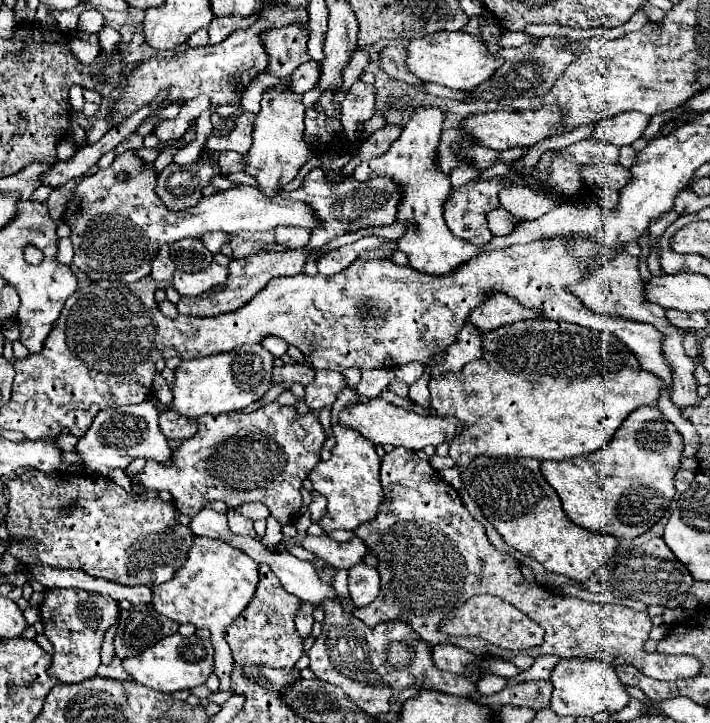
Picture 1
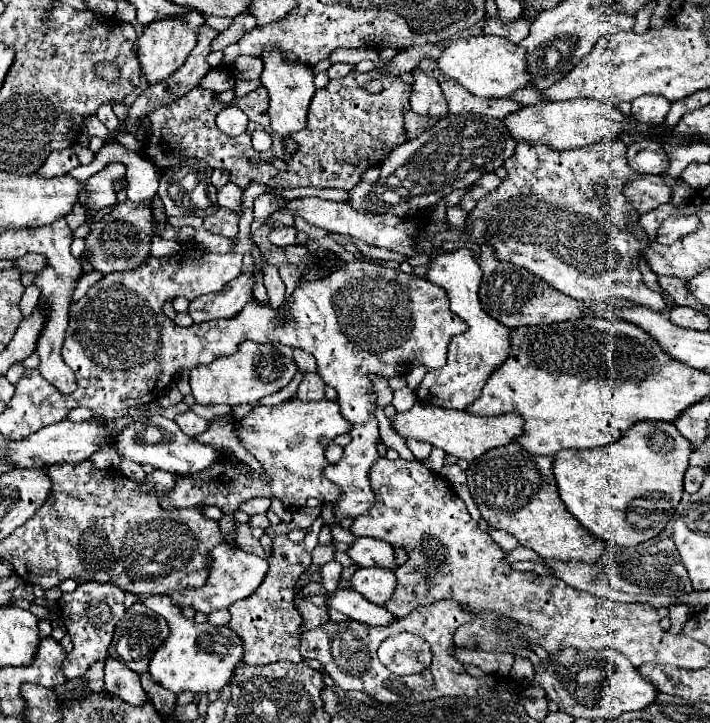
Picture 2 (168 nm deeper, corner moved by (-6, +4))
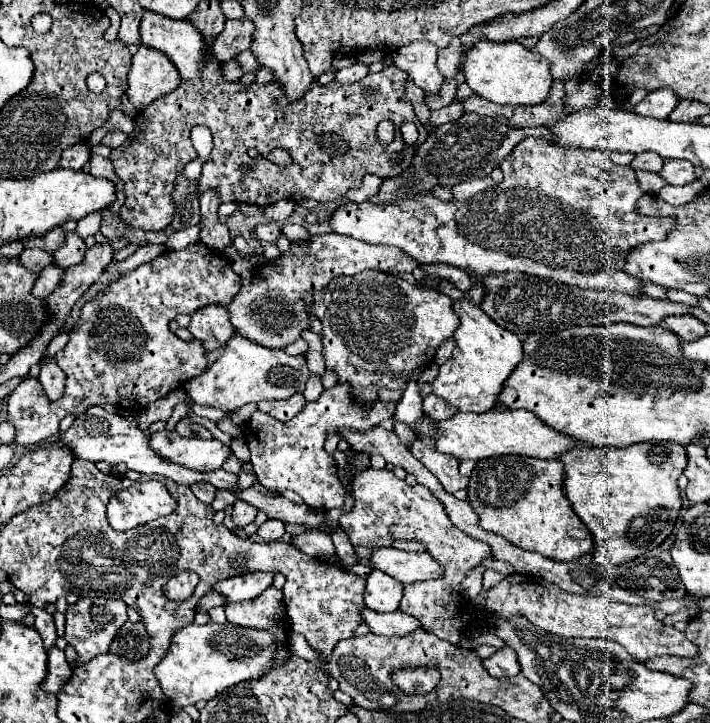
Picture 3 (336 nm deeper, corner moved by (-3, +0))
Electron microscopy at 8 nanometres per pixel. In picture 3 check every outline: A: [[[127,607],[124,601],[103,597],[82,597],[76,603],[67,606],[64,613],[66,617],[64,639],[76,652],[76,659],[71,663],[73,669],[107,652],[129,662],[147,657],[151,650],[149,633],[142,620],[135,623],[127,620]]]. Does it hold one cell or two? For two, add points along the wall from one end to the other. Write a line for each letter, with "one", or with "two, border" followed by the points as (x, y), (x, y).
A: two, border (128, 620), (116, 631), (108, 644), (108, 651)

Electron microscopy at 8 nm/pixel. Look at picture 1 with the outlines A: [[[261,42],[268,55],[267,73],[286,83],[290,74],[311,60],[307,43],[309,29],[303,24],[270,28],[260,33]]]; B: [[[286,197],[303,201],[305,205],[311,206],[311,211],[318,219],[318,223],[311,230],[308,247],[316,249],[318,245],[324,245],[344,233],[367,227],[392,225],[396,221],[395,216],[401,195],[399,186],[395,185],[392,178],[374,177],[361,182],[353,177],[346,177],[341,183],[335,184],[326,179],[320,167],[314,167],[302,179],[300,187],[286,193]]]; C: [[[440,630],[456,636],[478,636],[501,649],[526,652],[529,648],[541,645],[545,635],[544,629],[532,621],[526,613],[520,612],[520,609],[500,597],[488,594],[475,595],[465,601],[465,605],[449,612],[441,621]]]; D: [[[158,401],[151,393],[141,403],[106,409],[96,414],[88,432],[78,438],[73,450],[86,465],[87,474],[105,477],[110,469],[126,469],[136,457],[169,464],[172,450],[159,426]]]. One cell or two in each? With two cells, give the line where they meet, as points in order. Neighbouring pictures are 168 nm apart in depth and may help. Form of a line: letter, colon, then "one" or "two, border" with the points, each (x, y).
A: one
B: one
C: one
D: one

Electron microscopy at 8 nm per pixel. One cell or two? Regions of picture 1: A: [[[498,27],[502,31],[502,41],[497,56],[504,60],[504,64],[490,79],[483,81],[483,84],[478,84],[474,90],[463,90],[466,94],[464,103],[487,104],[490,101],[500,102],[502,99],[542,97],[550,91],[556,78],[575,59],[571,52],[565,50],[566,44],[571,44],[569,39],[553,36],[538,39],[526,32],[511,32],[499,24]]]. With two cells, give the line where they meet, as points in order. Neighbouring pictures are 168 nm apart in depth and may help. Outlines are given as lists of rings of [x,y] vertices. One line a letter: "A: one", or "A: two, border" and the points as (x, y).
A: two, border (537, 38), (533, 43), (501, 47)

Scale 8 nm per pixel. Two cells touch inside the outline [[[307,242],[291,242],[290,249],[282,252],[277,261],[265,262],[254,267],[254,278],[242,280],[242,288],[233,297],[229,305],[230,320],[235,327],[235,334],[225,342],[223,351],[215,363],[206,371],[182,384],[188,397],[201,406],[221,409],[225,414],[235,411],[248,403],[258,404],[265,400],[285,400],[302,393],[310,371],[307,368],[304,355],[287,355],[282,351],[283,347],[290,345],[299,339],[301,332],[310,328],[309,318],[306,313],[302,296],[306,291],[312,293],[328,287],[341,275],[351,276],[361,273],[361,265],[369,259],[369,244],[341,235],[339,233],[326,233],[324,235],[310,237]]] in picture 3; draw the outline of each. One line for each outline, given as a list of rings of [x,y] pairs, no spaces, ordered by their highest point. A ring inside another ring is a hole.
[[[326,233],[324,235],[310,237],[307,242],[291,242],[290,249],[282,252],[277,261],[265,262],[254,267],[254,278],[242,280],[242,288],[233,297],[229,305],[230,320],[236,332],[242,333],[247,339],[252,339],[258,345],[273,349],[282,349],[299,339],[301,332],[310,328],[309,318],[306,313],[305,303],[302,296],[306,291],[312,293],[328,287],[330,282],[335,281],[341,275],[351,276],[361,273],[361,265],[369,259],[369,244],[341,235],[339,233]]]
[[[235,332],[225,342],[223,351],[206,371],[182,384],[188,397],[201,406],[221,409],[225,414],[248,403],[258,404],[265,400],[285,400],[302,393],[310,371],[304,355],[287,355],[282,349],[258,345],[242,333]]]

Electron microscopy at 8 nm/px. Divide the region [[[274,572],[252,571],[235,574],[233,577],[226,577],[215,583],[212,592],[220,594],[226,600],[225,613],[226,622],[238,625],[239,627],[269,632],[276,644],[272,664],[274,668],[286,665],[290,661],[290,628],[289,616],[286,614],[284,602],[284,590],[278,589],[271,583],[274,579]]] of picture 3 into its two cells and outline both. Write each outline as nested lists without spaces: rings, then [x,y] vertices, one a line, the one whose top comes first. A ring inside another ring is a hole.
[[[252,571],[235,574],[215,583],[212,592],[220,594],[226,603],[250,601],[271,586],[274,572]]]
[[[271,584],[261,595],[246,602],[226,603],[224,605],[226,622],[239,627],[269,632],[276,644],[272,664],[274,668],[286,665],[290,661],[289,616],[286,614],[284,590]]]

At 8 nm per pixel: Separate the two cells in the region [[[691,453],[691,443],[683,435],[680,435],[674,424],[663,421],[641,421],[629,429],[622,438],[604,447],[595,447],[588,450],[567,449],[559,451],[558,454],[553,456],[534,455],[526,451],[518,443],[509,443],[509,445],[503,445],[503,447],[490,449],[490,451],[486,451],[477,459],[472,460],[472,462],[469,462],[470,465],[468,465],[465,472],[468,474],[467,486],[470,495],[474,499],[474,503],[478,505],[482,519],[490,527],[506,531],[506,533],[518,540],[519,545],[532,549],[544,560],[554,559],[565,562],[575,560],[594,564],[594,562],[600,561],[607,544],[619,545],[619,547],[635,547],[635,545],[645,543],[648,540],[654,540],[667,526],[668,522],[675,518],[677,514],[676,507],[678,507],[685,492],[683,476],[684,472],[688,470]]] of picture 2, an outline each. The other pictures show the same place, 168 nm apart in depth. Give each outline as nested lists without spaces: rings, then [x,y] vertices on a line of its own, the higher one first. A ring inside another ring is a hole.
[[[663,421],[636,423],[624,436],[604,447],[579,450],[567,449],[553,455],[553,473],[562,501],[569,513],[590,533],[619,547],[635,547],[663,531],[675,518],[684,495],[684,472],[688,470],[691,443],[680,435],[674,424]]]
[[[513,442],[490,449],[469,463],[465,471],[468,474],[467,486],[474,503],[480,509],[482,519],[490,527],[506,531],[518,540],[519,545],[532,549],[544,560],[554,559],[565,562],[575,560],[588,564],[600,561],[607,548],[607,541],[590,533],[566,509],[554,478],[553,456],[534,455],[526,451],[522,445]]]

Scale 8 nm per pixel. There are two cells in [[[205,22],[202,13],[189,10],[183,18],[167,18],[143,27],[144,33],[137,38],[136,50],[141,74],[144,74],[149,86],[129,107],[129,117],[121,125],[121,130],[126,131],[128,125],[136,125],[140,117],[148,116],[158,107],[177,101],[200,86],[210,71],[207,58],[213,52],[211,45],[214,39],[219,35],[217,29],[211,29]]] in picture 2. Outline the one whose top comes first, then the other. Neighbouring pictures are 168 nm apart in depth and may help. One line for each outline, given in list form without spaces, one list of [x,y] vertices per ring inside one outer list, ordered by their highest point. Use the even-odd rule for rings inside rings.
[[[189,10],[183,18],[167,18],[143,27],[144,33],[137,38],[136,50],[141,74],[149,85],[154,85],[170,77],[180,69],[197,42],[197,30],[205,24],[206,18],[198,11]]]
[[[203,24],[200,26],[197,30],[196,45],[194,49],[192,49],[192,52],[190,52],[190,55],[188,55],[188,58],[186,58],[184,65],[174,73],[171,73],[170,77],[167,79],[147,87],[144,93],[142,93],[129,107],[129,117],[127,117],[126,123],[121,125],[121,130],[126,131],[128,129],[128,125],[136,125],[137,120],[140,117],[144,118],[148,116],[148,113],[158,109],[158,107],[166,106],[172,103],[172,101],[177,101],[179,97],[184,97],[186,93],[199,87],[202,79],[204,79],[205,75],[210,71],[211,66],[208,64],[207,58],[208,55],[211,55],[213,52],[211,45],[218,35],[219,31],[217,29],[211,29],[209,24]]]

